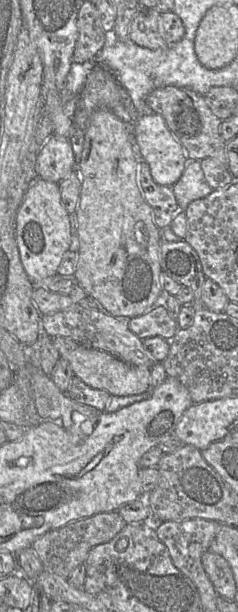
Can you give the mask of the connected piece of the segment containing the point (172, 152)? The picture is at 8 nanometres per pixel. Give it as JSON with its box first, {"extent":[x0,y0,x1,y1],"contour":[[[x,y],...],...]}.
{"extent":[131,112,188,186],"contour":[[[153,112],[139,116],[131,125],[139,156],[148,164],[153,180],[173,186],[180,179],[188,158],[164,118]]]}

